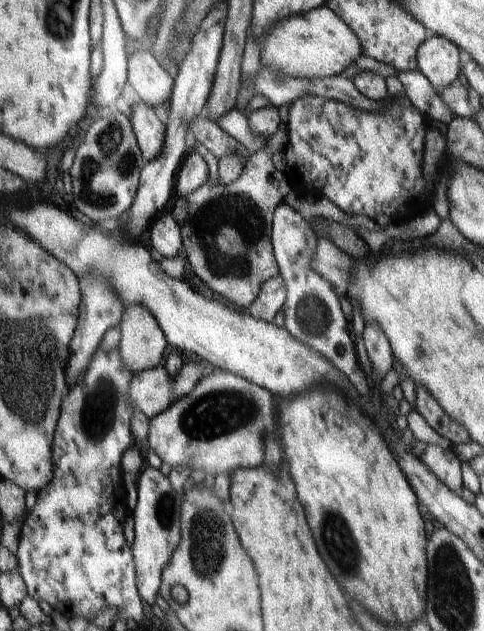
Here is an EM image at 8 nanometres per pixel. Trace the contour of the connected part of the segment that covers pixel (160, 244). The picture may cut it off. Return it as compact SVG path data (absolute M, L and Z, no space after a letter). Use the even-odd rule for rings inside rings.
M159 214L150 224L150 244L163 259L176 258L183 252L181 226L172 215Z

